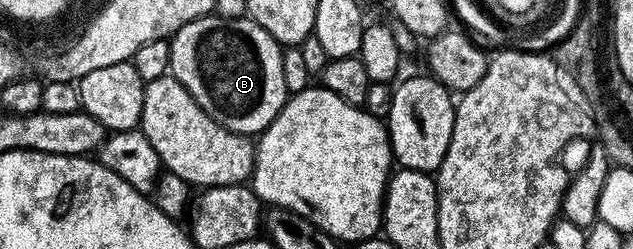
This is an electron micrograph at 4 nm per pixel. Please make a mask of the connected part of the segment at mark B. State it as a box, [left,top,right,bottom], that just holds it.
[170,16,290,136]

